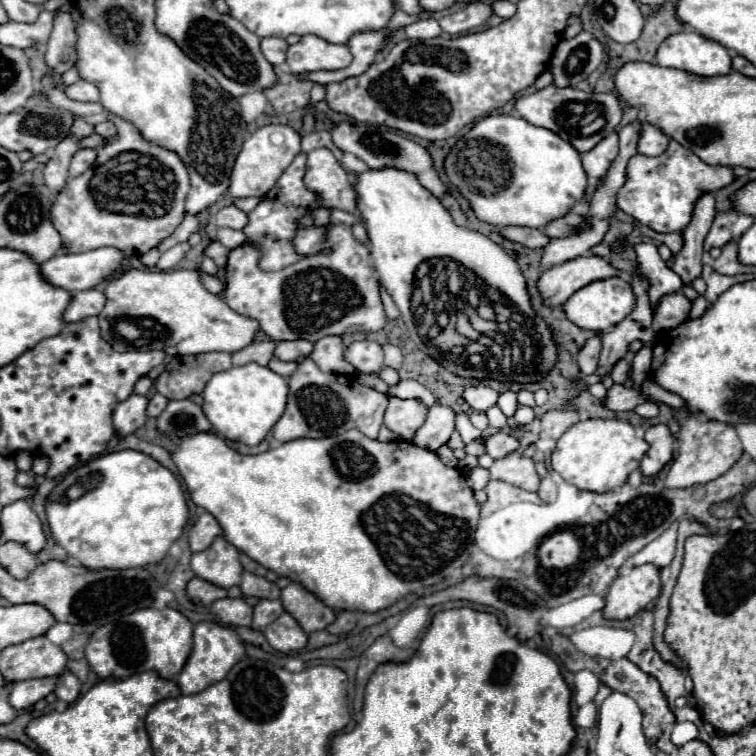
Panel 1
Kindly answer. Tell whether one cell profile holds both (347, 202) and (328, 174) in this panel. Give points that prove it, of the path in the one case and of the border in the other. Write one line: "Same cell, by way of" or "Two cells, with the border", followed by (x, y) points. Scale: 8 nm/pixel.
Same cell, by way of (339, 204)

